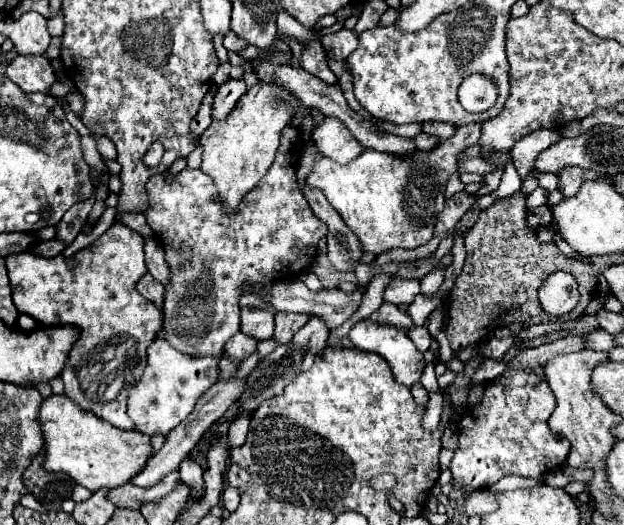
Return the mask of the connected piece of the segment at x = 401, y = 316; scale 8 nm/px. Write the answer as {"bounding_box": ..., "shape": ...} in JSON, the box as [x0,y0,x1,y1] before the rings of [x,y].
{"bounding_box":[370,303,412,329],"shape":[[[382,303],[378,311],[374,311],[370,315],[372,321],[384,321],[384,323],[390,323],[390,325],[396,325],[400,329],[410,329],[412,327],[412,319],[408,313],[400,311],[396,305],[390,305],[390,303]]]}

